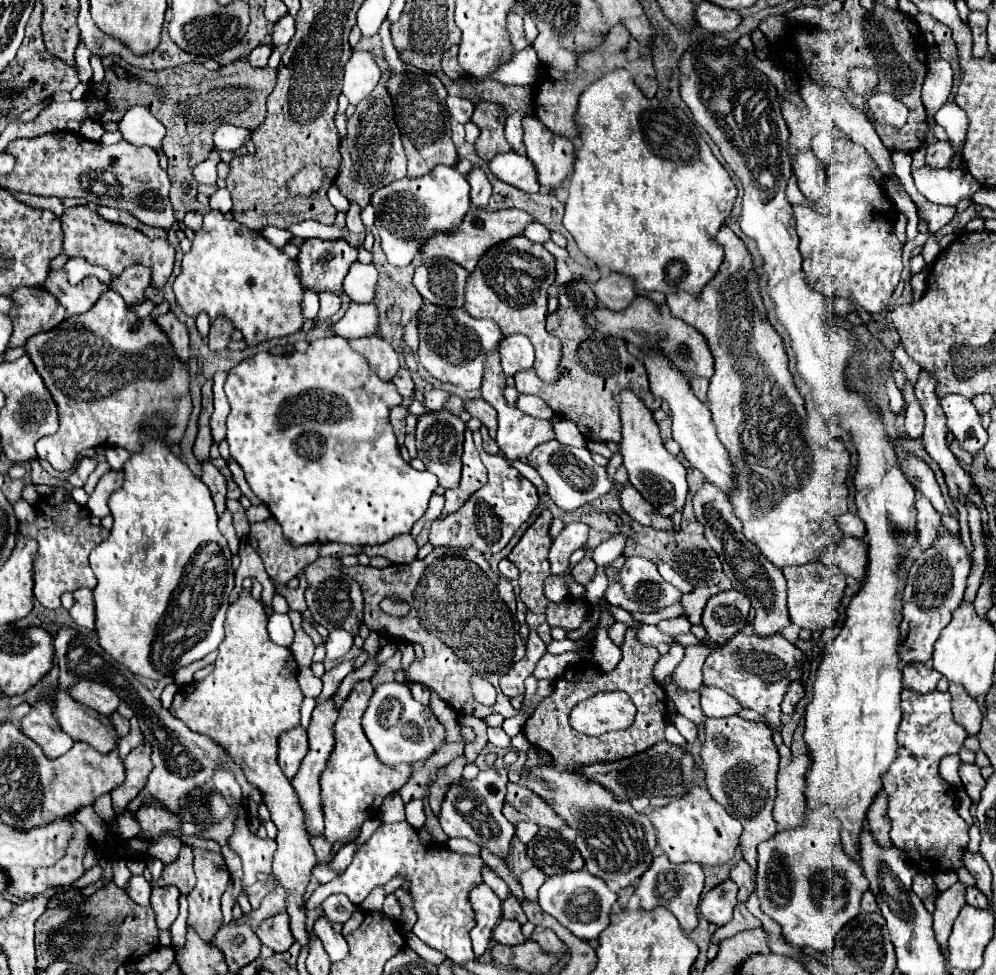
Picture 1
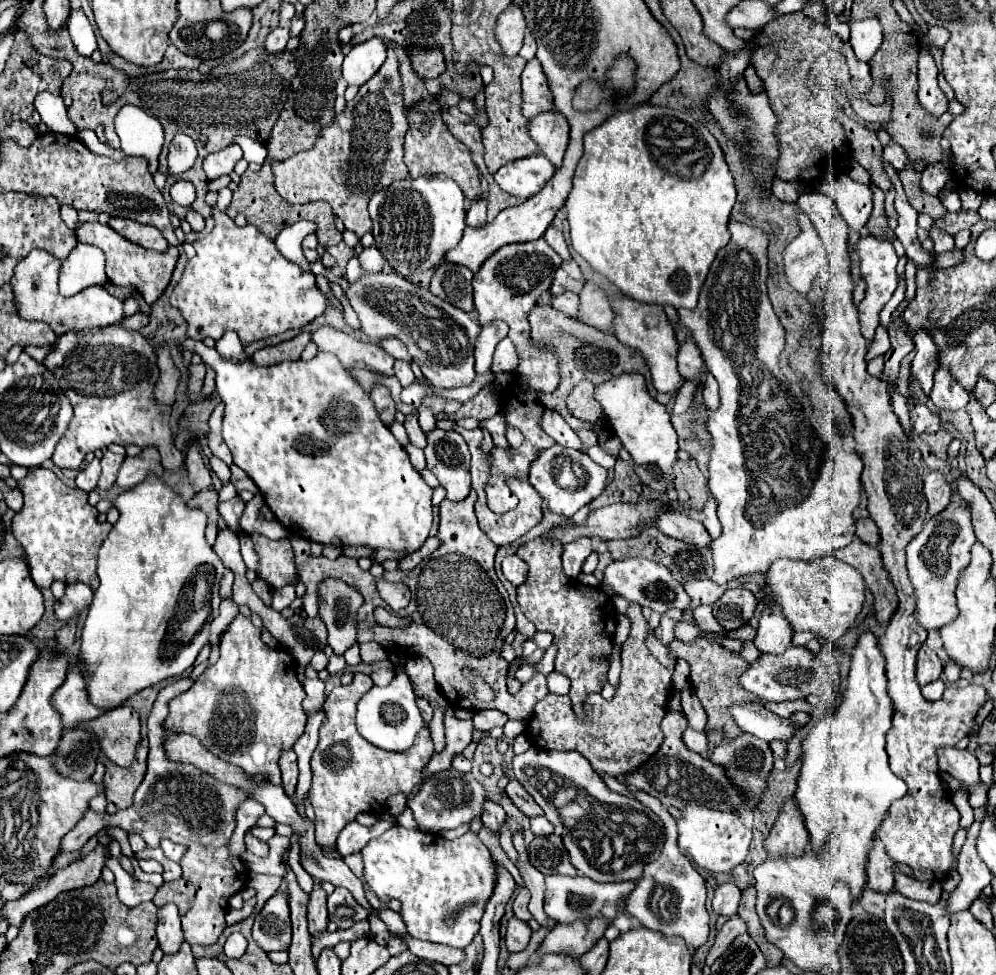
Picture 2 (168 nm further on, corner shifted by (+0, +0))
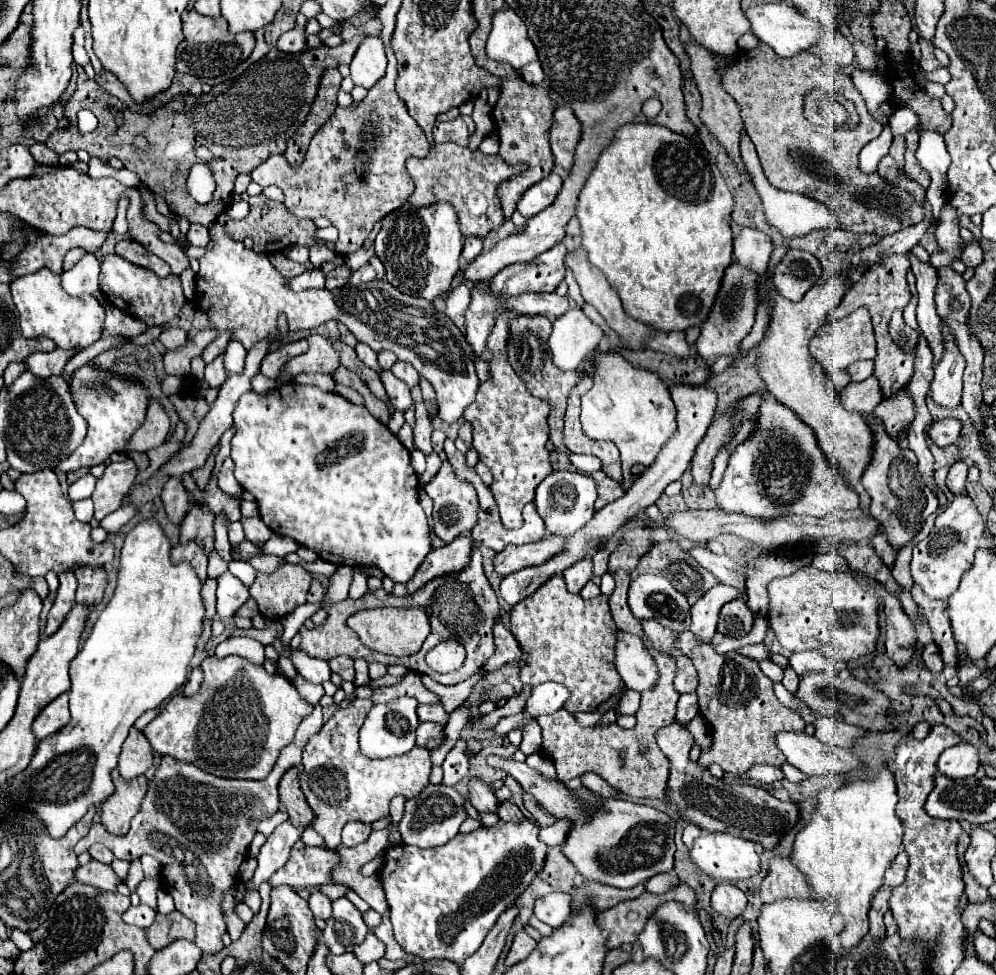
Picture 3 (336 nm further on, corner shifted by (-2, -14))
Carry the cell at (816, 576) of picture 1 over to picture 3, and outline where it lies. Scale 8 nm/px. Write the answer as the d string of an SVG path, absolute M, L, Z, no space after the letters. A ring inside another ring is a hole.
M804 566L768 584L768 624L790 652L816 650L832 660L856 660L874 650L878 640L878 596L844 572L824 572Z

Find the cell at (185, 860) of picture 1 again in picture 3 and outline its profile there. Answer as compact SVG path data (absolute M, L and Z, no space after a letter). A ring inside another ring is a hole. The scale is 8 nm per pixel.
M174 910L170 914L156 914L156 922L148 928L148 942L160 950L166 946L170 940L192 940L194 938L194 922L186 918L182 912Z

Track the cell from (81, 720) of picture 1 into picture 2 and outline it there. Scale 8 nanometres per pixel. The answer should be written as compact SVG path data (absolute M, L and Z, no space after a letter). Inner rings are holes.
M122 706L110 710L90 722L84 722L84 728L100 732L100 748L106 758L122 768L132 764L136 744L140 742L140 716L134 708Z

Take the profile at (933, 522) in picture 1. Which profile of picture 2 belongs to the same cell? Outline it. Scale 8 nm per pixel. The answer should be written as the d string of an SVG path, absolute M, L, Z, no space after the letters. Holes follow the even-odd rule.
M930 470L924 478L924 494L928 500L928 518L948 506L952 498L952 486L946 482L940 470Z

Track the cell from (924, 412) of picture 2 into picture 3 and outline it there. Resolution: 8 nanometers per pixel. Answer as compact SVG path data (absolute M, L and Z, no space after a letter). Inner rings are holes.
M946 418L946 420L936 420L932 422L928 436L936 446L948 446L954 444L958 434L960 434L960 422L956 418Z

